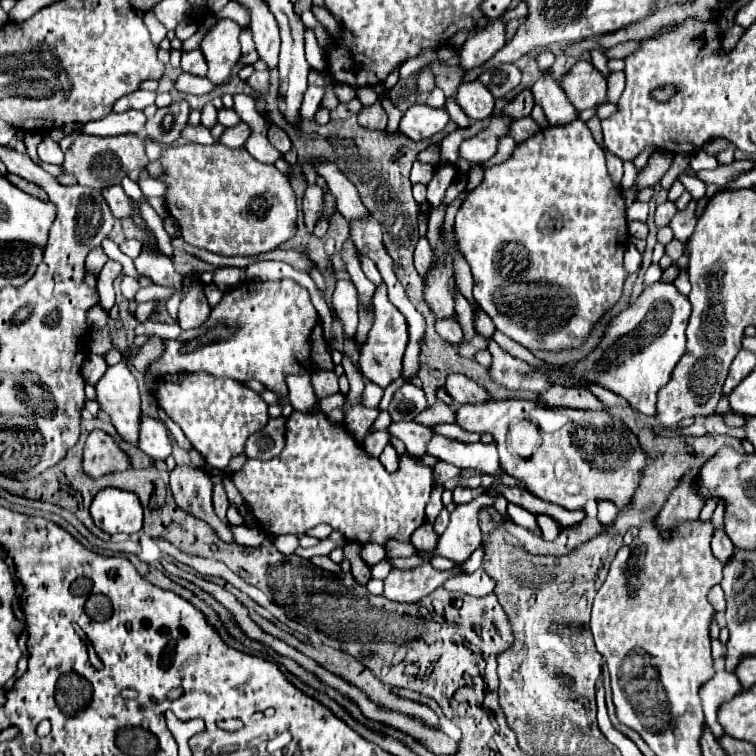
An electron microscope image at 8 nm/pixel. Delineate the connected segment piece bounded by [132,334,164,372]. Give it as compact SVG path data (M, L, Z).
M152 334L144 344L142 348L136 352L134 360L132 360L132 366L138 370L138 372L146 372L148 366L158 360L160 356L164 354L164 338Z

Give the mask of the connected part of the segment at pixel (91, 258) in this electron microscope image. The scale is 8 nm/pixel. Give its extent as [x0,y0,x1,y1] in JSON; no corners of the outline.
[86,248,106,274]

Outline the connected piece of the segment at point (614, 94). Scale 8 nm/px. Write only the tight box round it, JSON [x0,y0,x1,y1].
[608,72,624,104]

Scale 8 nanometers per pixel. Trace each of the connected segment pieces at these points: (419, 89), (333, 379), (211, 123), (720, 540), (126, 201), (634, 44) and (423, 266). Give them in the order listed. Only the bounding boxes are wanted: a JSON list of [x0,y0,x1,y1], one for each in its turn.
[[416,68,434,94],[312,370,338,398],[202,104,218,128],[712,528,734,564],[102,186,134,218],[606,40,640,58],[414,236,432,278]]

